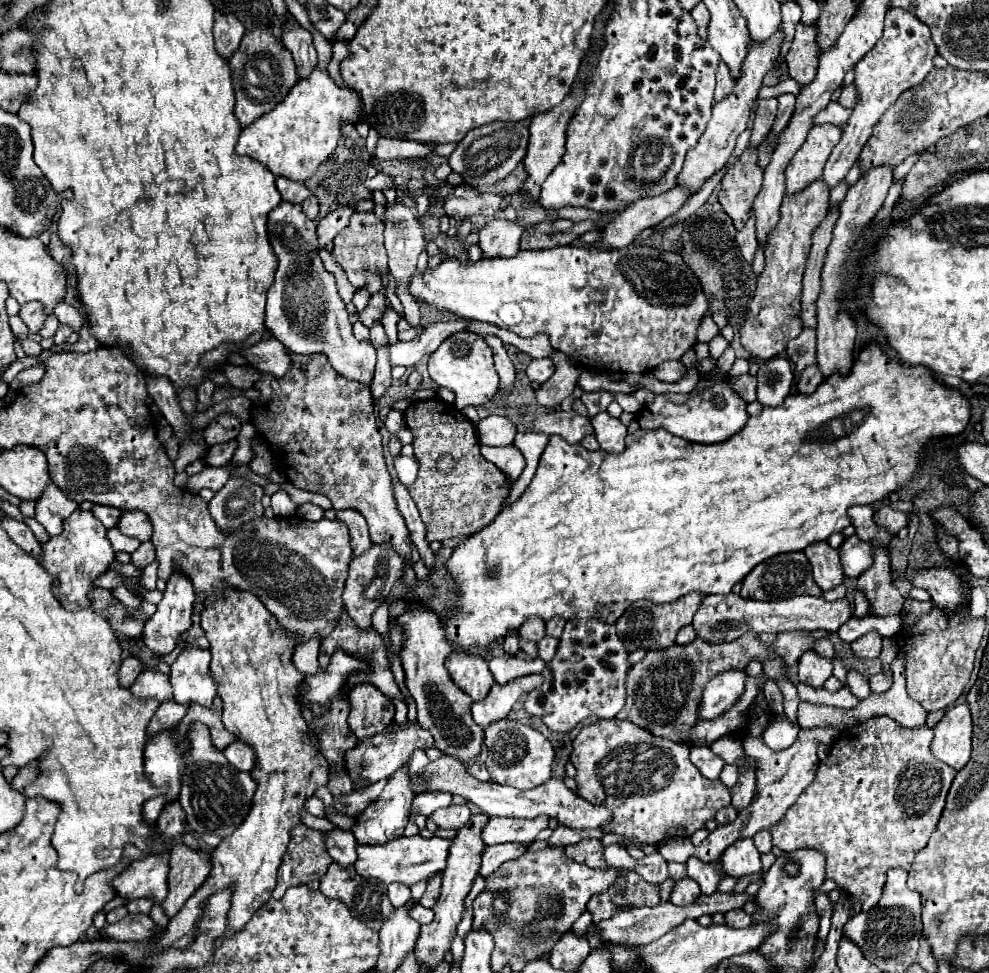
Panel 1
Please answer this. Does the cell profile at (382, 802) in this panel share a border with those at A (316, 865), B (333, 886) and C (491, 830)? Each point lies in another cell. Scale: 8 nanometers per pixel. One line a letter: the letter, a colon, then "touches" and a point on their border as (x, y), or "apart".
A: apart
B: apart
C: apart

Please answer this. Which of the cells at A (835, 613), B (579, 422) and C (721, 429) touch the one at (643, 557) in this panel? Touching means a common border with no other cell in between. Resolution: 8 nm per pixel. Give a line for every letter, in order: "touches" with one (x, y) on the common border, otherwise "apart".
A: touches (718, 594)
B: touches (565, 439)
C: touches (694, 441)

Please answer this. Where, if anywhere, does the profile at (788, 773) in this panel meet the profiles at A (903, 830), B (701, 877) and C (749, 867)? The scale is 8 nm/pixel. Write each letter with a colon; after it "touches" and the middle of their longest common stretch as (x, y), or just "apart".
A: touches (797, 798)
B: touches (704, 861)
C: touches (732, 843)

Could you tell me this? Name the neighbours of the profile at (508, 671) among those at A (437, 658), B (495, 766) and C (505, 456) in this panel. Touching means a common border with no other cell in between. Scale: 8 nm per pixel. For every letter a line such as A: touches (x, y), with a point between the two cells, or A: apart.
A: apart
B: apart
C: apart

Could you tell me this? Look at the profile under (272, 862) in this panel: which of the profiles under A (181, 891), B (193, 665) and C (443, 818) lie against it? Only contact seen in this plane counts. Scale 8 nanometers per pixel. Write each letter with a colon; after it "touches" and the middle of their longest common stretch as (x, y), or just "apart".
A: touches (197, 888)
B: touches (211, 672)
C: apart

